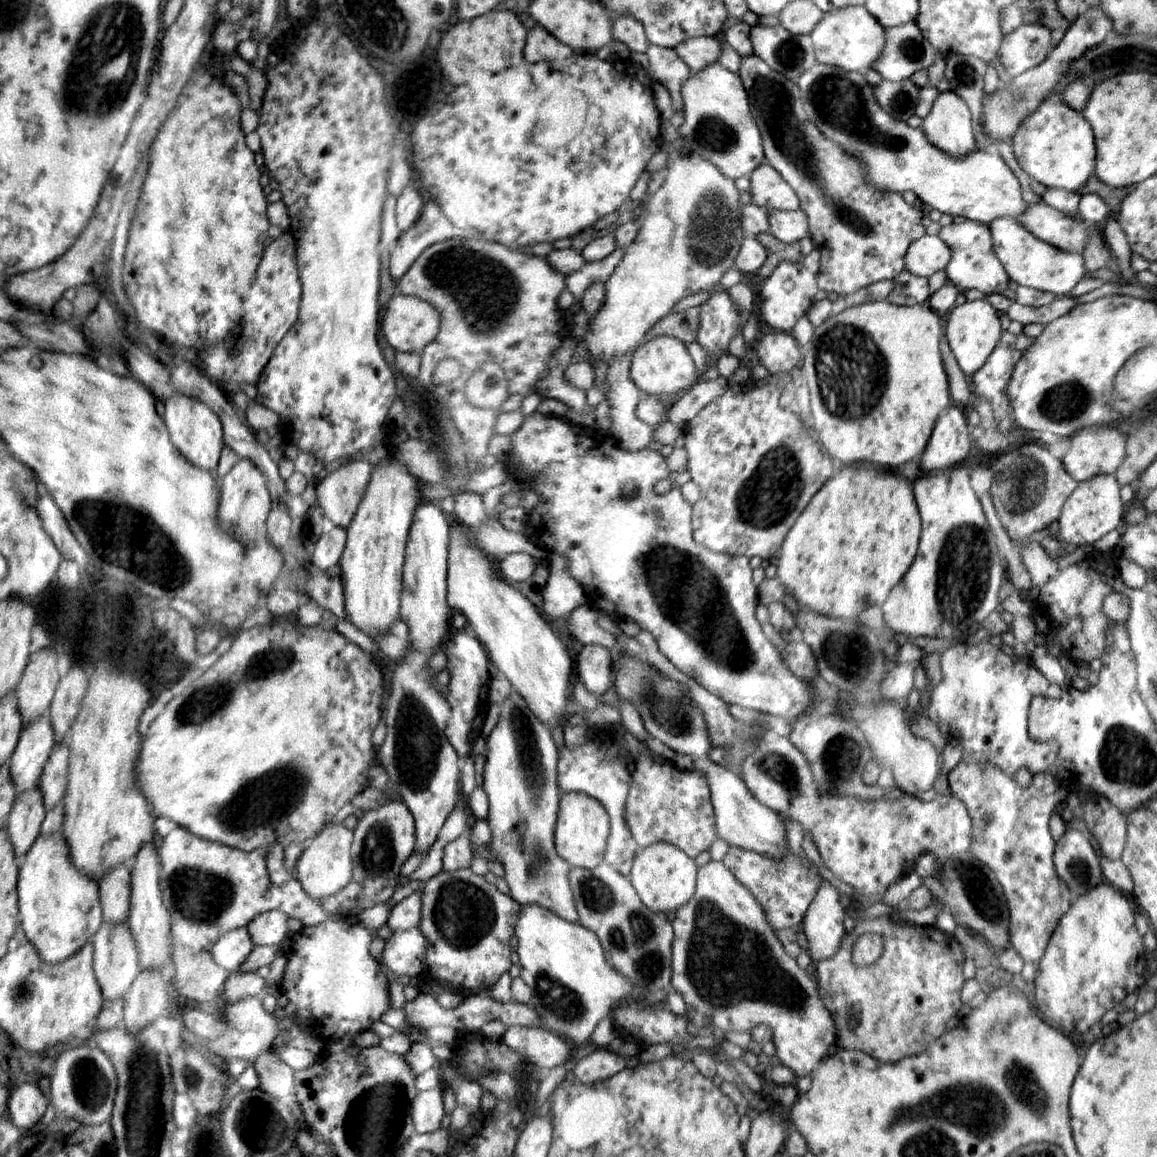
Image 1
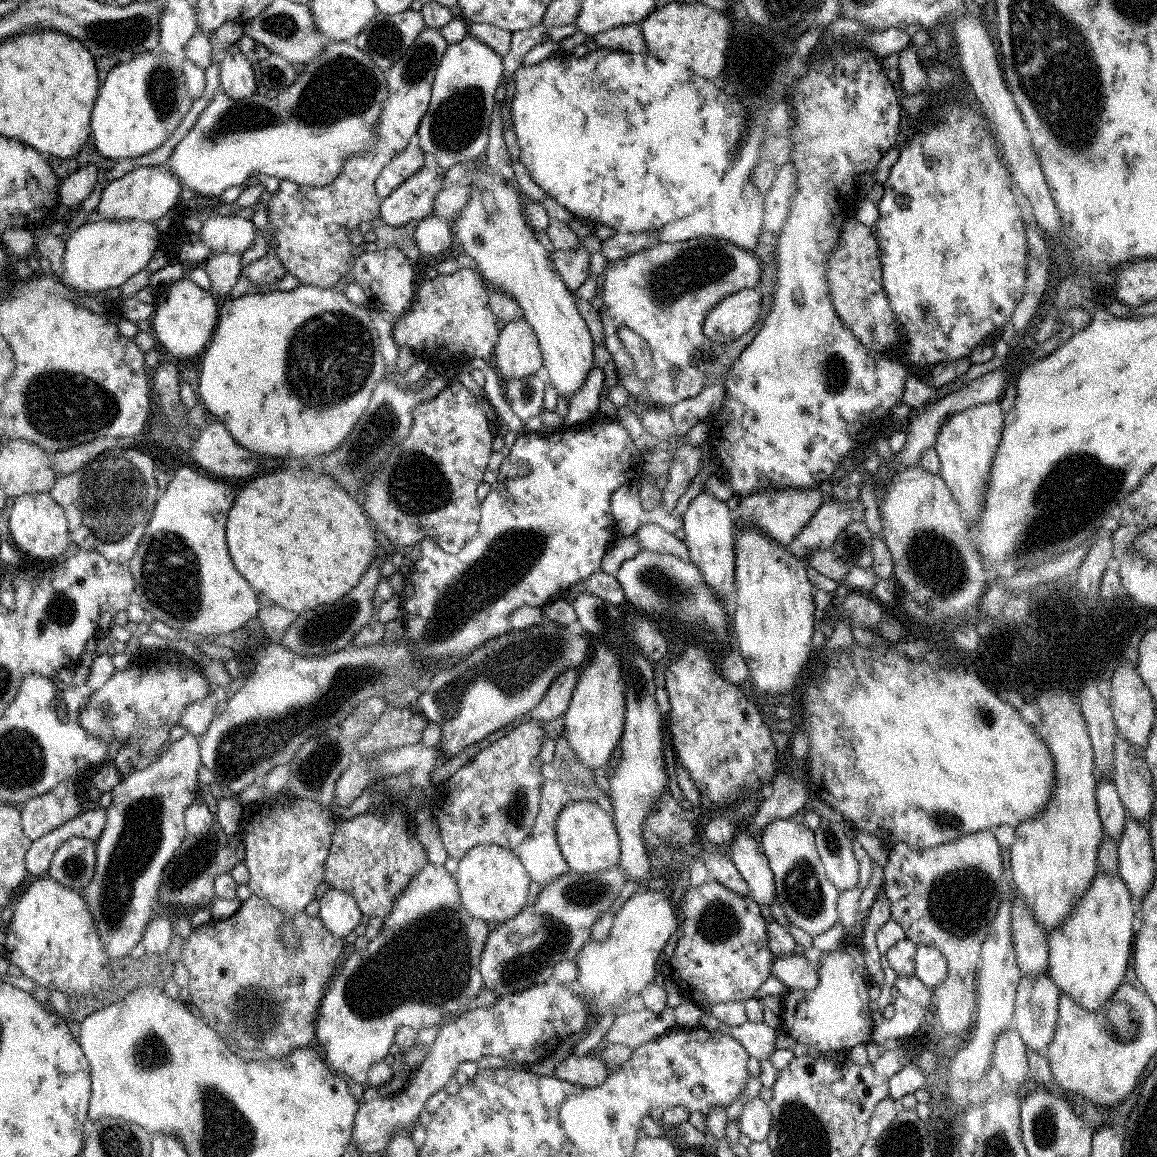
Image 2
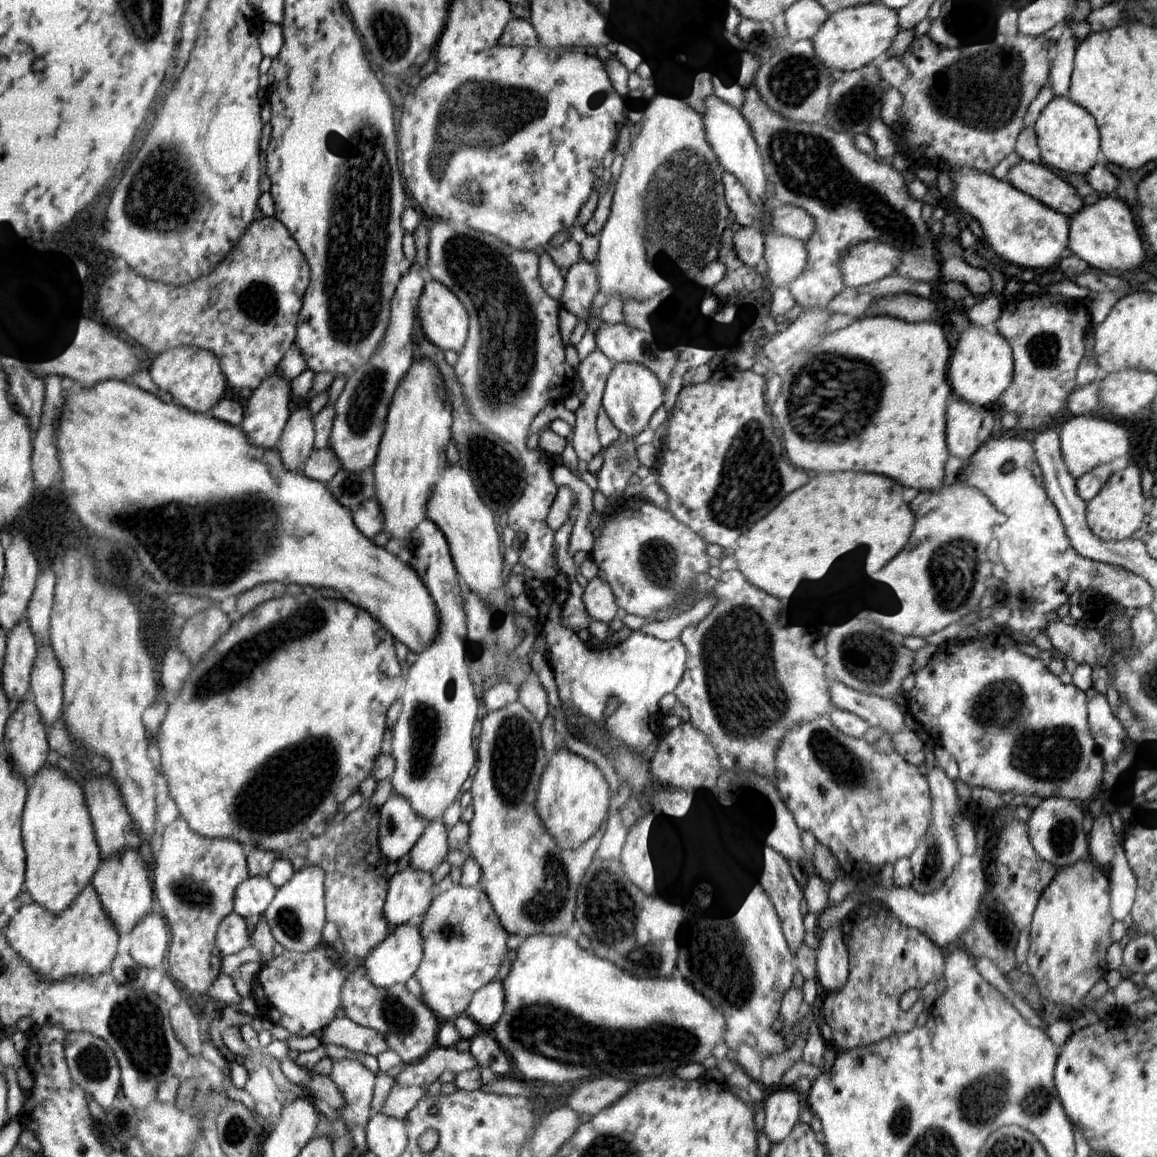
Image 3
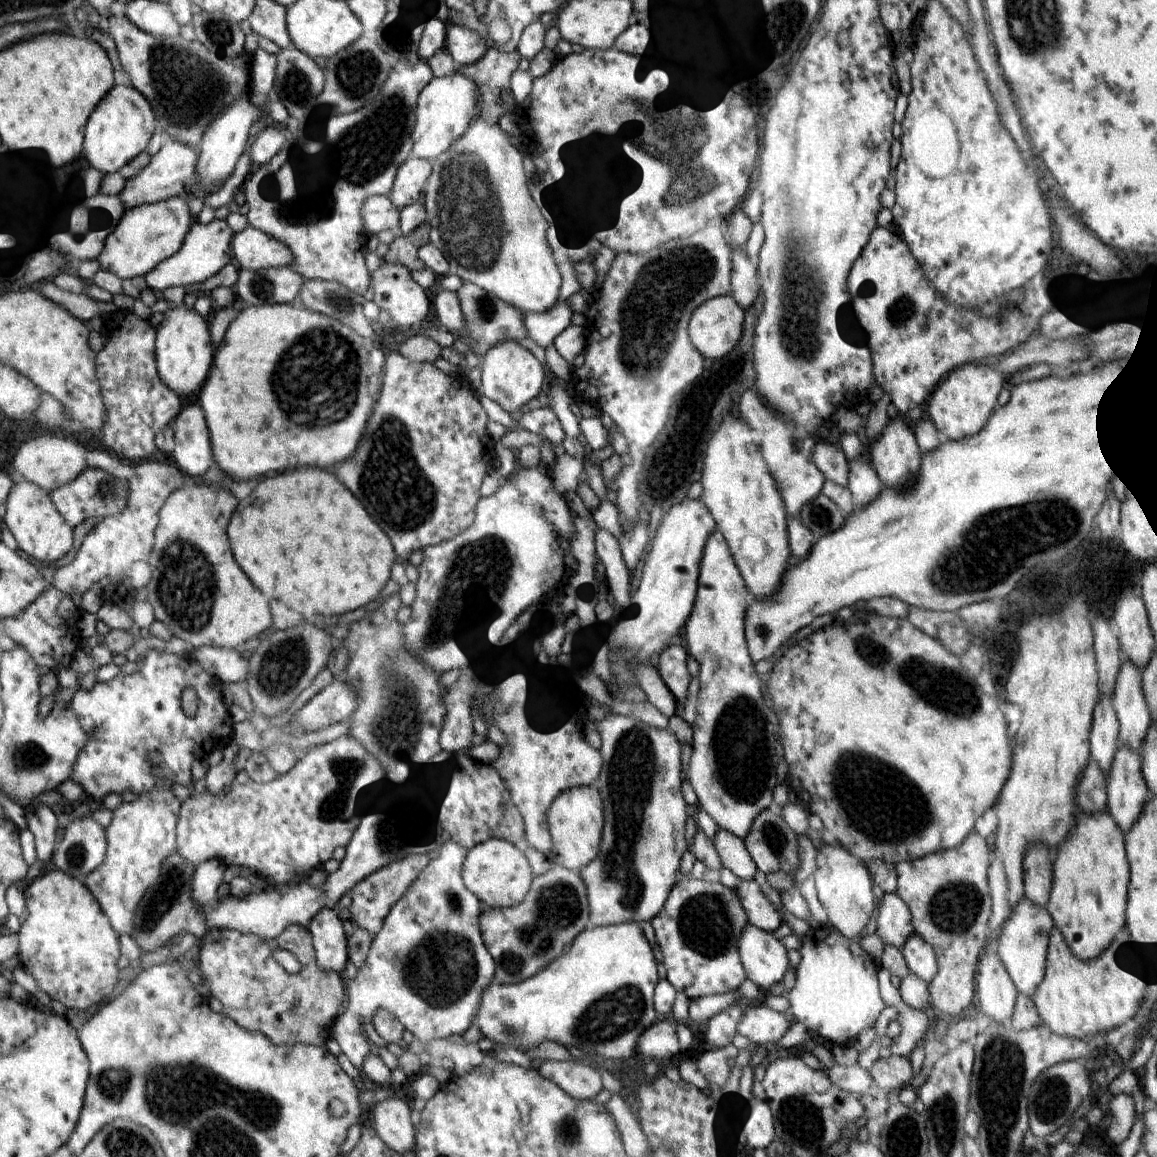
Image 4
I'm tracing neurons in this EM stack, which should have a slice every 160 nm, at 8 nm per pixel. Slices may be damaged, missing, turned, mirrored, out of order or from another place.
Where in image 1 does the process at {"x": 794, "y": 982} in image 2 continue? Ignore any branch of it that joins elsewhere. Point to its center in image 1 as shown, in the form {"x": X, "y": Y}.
{"x": 403, "y": 955}

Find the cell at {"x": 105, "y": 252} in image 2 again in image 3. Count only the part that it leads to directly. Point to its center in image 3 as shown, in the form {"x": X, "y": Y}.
{"x": 1027, "y": 234}

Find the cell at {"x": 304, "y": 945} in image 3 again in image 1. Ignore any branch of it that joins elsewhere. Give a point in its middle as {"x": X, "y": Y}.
{"x": 324, "y": 868}

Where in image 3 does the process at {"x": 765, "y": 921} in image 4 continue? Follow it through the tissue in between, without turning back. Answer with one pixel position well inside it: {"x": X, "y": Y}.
{"x": 410, "y": 894}

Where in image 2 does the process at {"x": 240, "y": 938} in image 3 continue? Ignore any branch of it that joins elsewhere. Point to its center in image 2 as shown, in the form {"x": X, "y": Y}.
{"x": 931, "y": 967}

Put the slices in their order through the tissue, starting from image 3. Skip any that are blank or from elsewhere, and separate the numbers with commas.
3, 4, 1, 2

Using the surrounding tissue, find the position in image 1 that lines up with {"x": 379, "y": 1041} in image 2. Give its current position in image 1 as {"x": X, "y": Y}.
{"x": 780, "y": 1044}

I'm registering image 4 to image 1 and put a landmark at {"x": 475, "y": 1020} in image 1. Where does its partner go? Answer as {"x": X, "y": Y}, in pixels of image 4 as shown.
{"x": 705, "y": 1027}

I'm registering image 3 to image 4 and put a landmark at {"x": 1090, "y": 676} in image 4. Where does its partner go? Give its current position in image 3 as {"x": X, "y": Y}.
{"x": 60, "y": 670}

